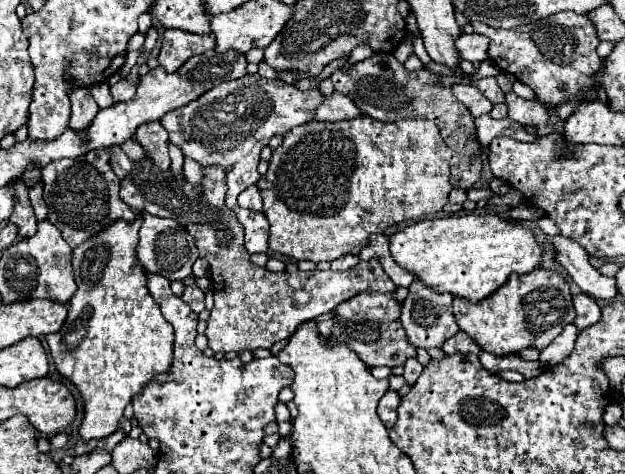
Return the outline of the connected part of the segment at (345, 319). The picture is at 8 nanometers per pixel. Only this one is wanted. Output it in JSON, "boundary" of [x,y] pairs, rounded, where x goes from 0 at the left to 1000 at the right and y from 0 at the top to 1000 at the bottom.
{"boundary":[[[573,620],[547,637],[534,658],[544,679],[531,692],[531,713],[554,722],[589,772],[634,776],[666,751],[666,734],[653,722],[640,684],[640,637],[634,620]]]}

